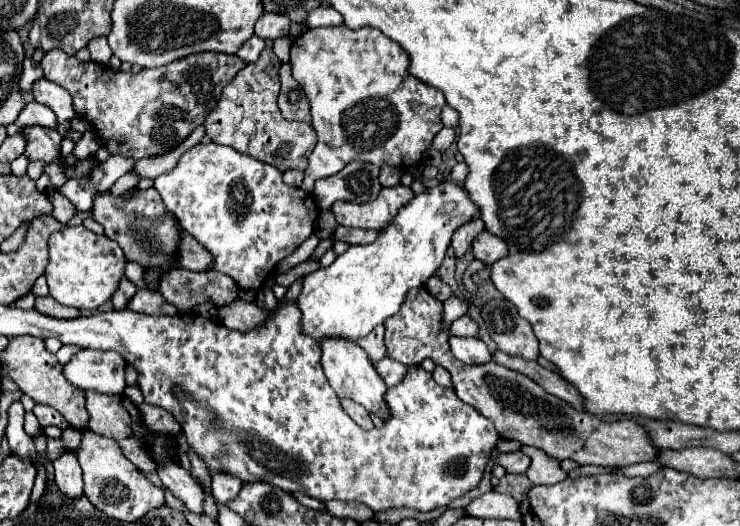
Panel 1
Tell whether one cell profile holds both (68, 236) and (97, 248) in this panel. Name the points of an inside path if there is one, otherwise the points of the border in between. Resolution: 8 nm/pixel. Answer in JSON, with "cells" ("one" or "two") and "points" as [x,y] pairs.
{"cells":"one","points":[[81,245],[97,249]]}

